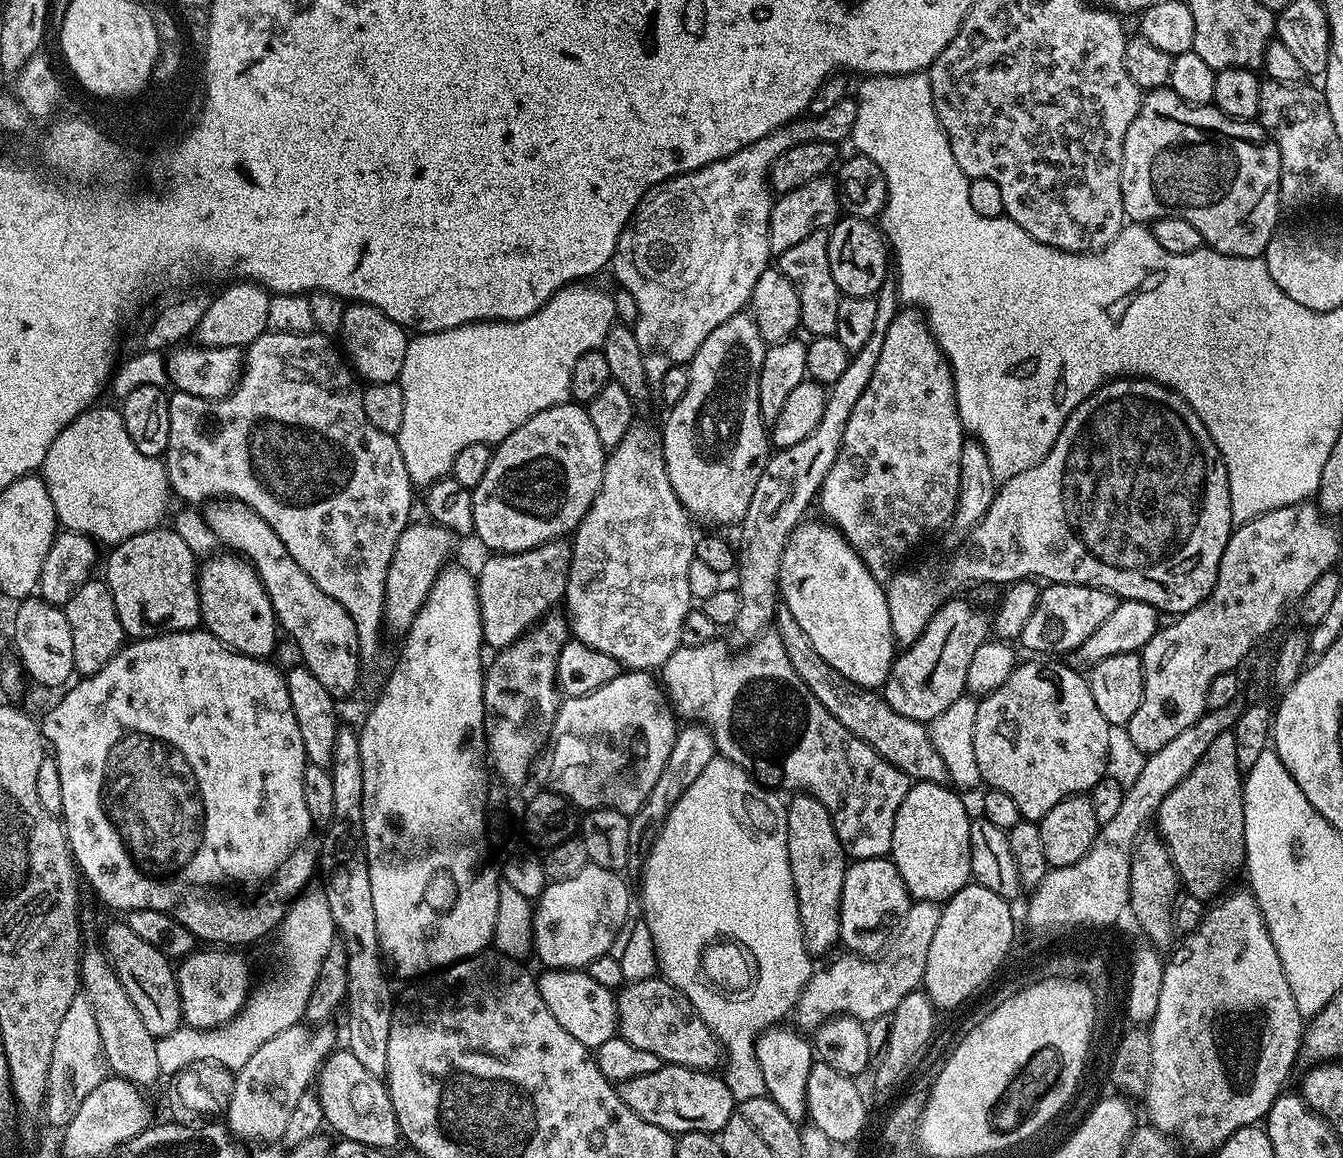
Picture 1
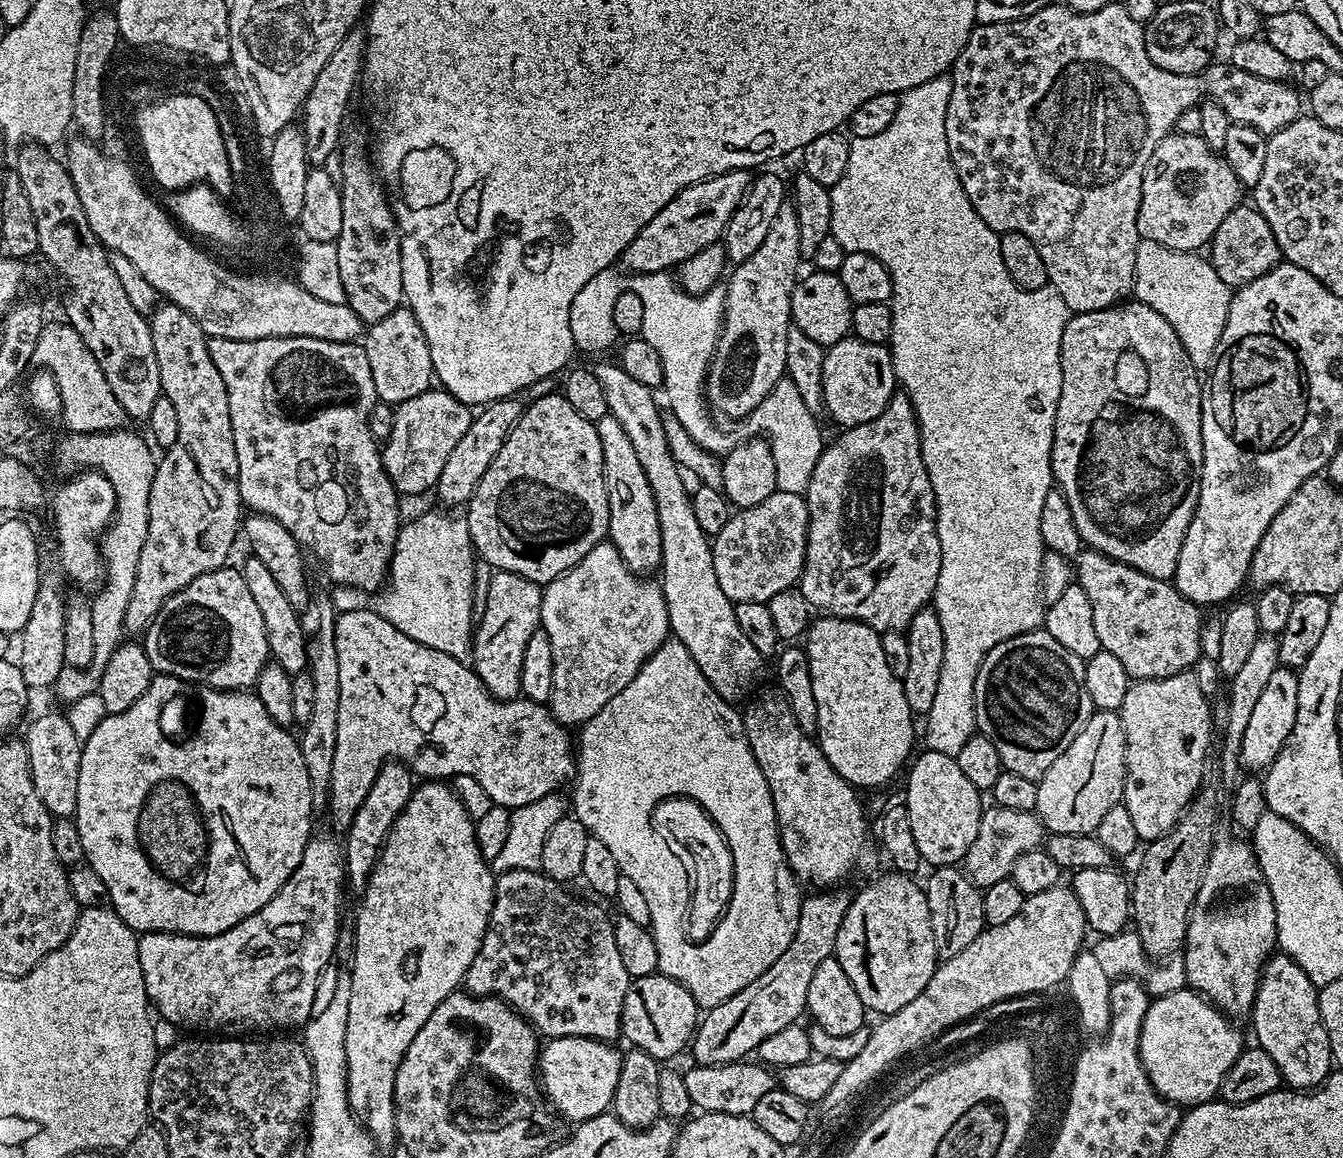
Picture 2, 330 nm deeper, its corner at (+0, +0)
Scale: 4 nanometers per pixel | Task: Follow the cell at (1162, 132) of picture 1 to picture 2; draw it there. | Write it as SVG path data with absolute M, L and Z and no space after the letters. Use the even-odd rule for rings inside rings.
M1173 131L1150 154L1146 174L1142 178L1142 202L1138 206L1138 234L1141 240L1158 242L1179 252L1200 252L1211 241L1212 236L1222 226L1222 221L1230 210L1241 207L1242 187L1223 155L1211 148L1201 135Z

